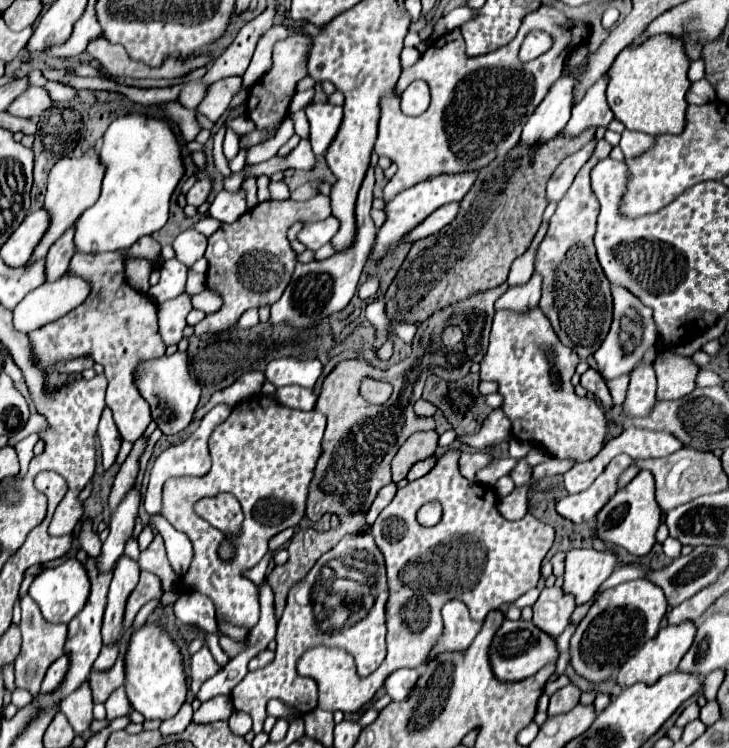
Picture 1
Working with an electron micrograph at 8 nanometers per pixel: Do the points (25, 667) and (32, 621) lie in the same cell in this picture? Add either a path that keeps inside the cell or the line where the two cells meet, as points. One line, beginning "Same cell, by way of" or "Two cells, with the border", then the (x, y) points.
Same cell, by way of (35, 643)

